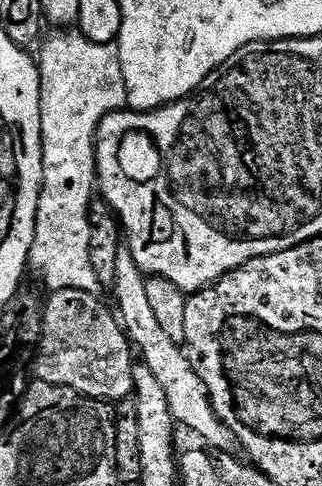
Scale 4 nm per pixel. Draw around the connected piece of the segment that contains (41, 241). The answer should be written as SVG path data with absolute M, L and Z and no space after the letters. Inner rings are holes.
M52 33L48 40L43 40L44 48L38 54L38 66L40 69L40 108L42 109L42 173L44 180L40 186L40 200L38 201L38 213L36 214L36 228L34 229L34 241L28 254L28 267L36 270L36 275L48 286L49 292L61 291L62 289L78 289L82 293L100 297L105 294L105 289L98 281L93 266L90 265L90 224L87 221L88 209L94 198L94 188L97 186L96 178L96 131L106 115L114 111L123 111L128 107L128 94L126 93L126 81L122 77L122 61L120 60L120 49L115 42L96 44L80 33Z

